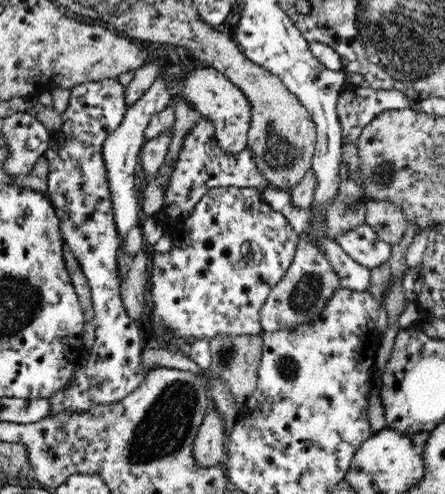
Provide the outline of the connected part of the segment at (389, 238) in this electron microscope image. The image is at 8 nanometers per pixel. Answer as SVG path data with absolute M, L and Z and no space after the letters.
M366 199L365 222L374 228L376 234L391 246L402 242L408 228L408 215L392 199Z

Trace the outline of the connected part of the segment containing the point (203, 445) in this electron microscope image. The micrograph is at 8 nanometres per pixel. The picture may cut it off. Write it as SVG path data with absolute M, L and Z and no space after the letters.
M211 408L203 418L192 445L194 464L198 468L222 465L227 458L226 440L225 424L219 413Z

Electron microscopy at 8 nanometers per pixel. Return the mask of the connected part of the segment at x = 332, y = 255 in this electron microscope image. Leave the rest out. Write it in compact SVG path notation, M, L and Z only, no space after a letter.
M329 238L326 242L322 242L322 245L336 273L340 275L340 283L344 288L358 291L370 291L373 288L372 275L368 267L362 266L348 256L335 240Z

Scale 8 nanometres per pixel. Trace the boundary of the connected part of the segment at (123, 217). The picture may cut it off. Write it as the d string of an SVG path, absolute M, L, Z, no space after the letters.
M157 78L155 84L144 94L132 108L127 108L124 118L114 132L106 138L106 143L103 147L103 158L107 172L107 181L109 182L110 198L114 220L117 226L119 236L119 247L117 250L117 269L116 278L118 287L122 288L128 272L130 272L130 256L126 250L126 240L128 233L132 228L138 225L140 218L140 197L136 195L138 186L136 186L136 168L138 168L138 155L141 153L144 144L147 142L145 138L145 130L150 124L150 120L154 114L162 112L164 108L169 106L168 89L166 89L165 78Z

